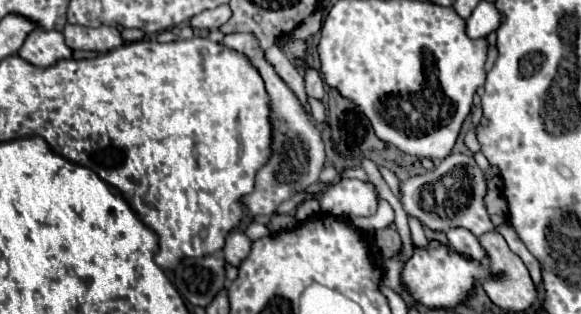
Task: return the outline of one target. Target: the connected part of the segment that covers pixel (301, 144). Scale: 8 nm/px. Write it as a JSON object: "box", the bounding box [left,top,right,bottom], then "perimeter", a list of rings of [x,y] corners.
{"box":[224,33,324,215],"perimeter":[[[230,33],[224,37],[224,45],[250,57],[252,65],[260,71],[266,91],[272,99],[272,159],[258,171],[256,187],[250,195],[244,197],[244,205],[252,215],[272,215],[276,207],[286,201],[290,195],[304,191],[318,181],[318,175],[324,167],[324,143],[320,131],[312,119],[304,113],[296,95],[286,87],[286,83],[274,73],[268,61],[262,57],[262,49],[254,35],[248,33]]]}

